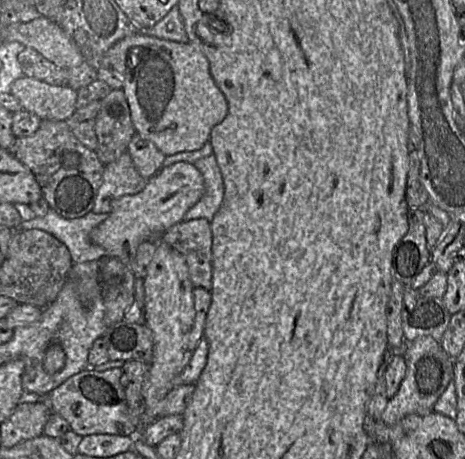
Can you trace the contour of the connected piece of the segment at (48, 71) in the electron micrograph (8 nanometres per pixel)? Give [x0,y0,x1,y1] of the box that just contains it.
[17,47,67,85]

